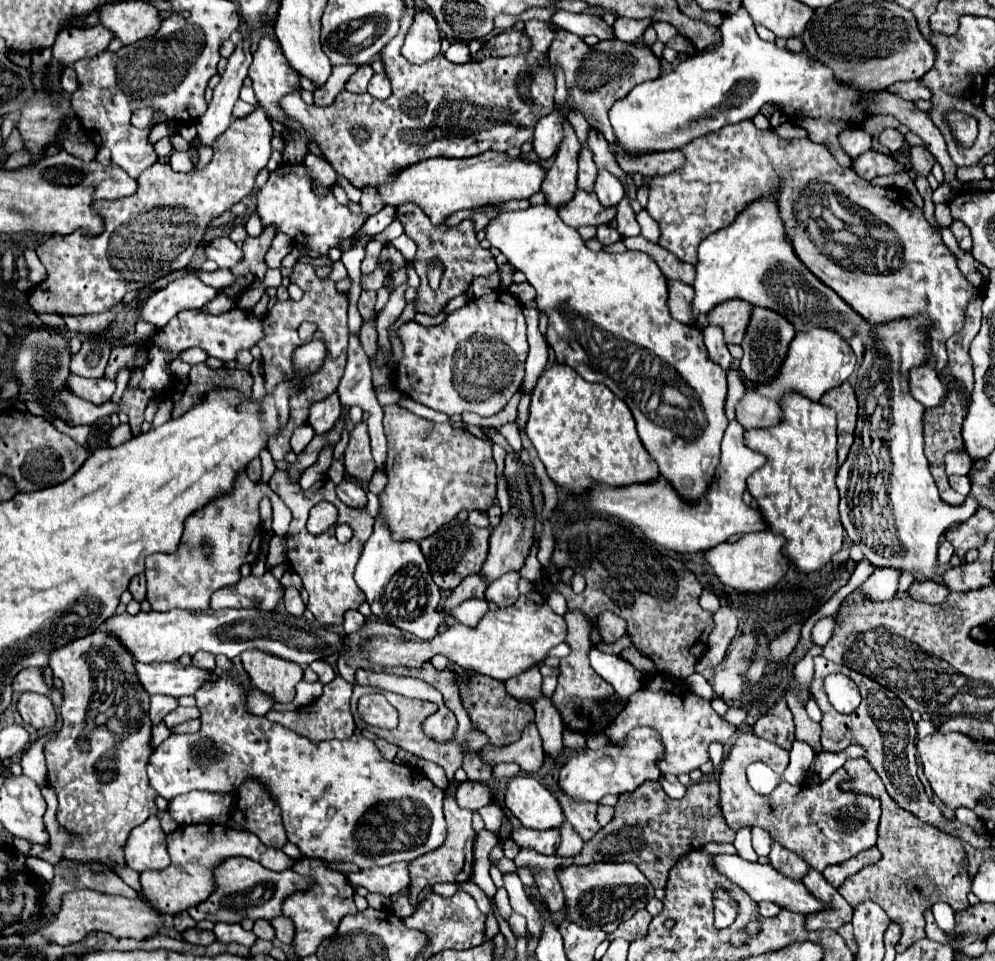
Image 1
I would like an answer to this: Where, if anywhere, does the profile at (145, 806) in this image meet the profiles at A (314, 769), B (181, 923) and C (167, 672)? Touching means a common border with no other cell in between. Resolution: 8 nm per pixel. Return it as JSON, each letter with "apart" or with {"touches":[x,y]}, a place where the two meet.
{"A":{"touches":[147,774]},"B":"apart","C":{"touches":[139,681]}}

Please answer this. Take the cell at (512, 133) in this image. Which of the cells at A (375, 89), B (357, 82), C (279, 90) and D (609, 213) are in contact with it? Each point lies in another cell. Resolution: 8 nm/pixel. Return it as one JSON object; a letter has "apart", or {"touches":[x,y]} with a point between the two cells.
{"A":{"touches":[391,89]},"B":{"touches":[355,92]},"C":{"touches":[293,117]},"D":"apart"}

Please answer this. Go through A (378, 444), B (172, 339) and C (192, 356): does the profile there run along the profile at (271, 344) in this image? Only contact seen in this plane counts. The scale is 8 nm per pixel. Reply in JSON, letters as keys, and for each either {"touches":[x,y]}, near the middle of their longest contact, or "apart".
{"A":{"touches":[345,363]},"B":{"touches":[262,331]},"C":"apart"}

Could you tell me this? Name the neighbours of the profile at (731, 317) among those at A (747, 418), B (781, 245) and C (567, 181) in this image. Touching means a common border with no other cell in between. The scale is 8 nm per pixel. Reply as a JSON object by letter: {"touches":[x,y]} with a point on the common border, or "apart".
{"A":"apart","B":{"touches":[731,299]},"C":"apart"}

